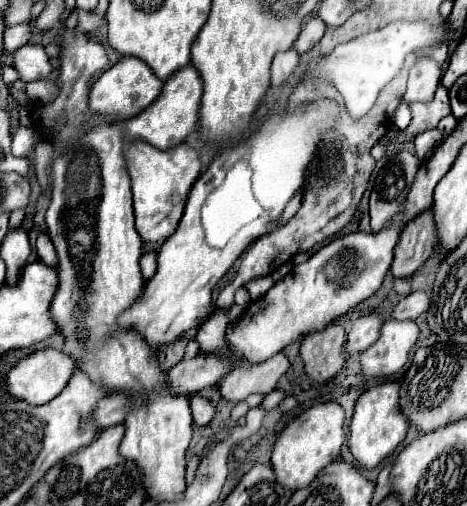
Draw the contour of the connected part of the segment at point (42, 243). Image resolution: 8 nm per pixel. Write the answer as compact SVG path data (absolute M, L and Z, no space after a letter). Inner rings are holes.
M44 231L38 235L38 241L36 241L36 249L38 249L38 257L40 261L48 263L48 265L56 265L56 253L54 253L54 243L50 241L50 235Z

